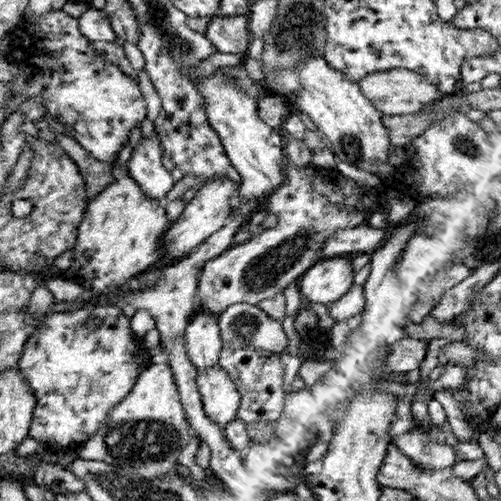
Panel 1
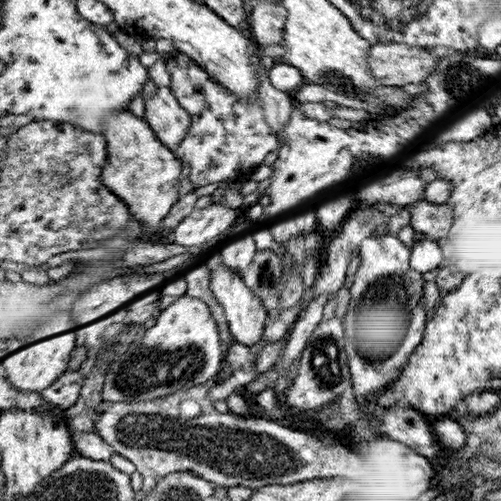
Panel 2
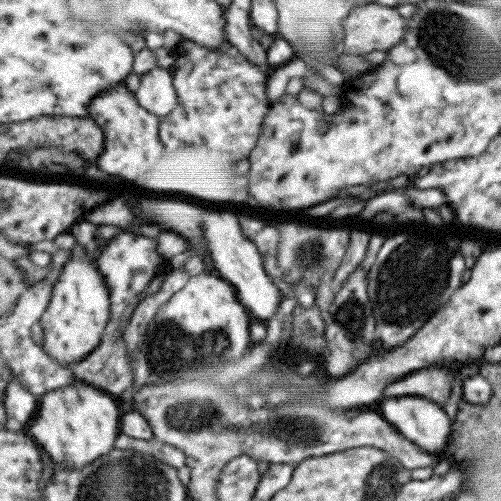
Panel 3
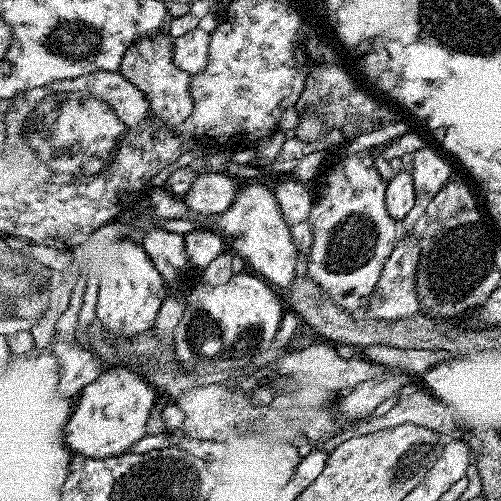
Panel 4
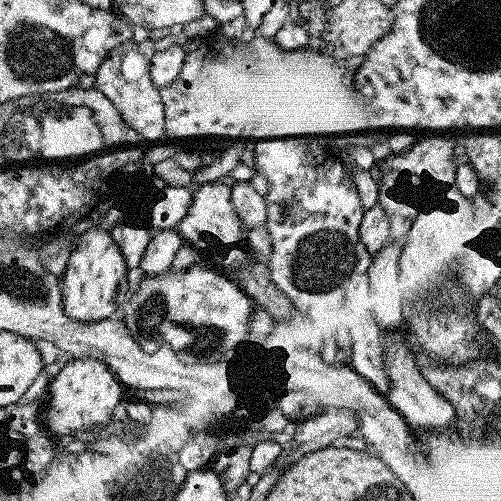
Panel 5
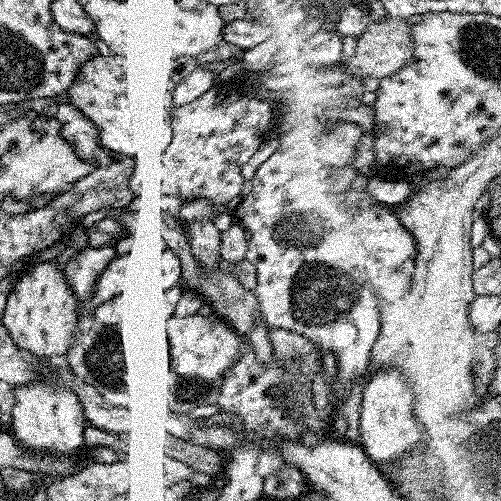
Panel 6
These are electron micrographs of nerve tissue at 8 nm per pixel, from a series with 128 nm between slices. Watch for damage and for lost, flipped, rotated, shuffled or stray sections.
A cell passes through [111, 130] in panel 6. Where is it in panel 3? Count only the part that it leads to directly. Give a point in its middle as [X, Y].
[134, 147]

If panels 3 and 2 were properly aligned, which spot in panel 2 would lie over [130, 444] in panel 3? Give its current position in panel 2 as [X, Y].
[89, 453]

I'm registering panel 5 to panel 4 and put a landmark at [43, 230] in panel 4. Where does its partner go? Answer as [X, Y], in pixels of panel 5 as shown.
[18, 222]

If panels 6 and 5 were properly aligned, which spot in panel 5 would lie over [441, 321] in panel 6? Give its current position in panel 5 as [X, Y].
[452, 266]

